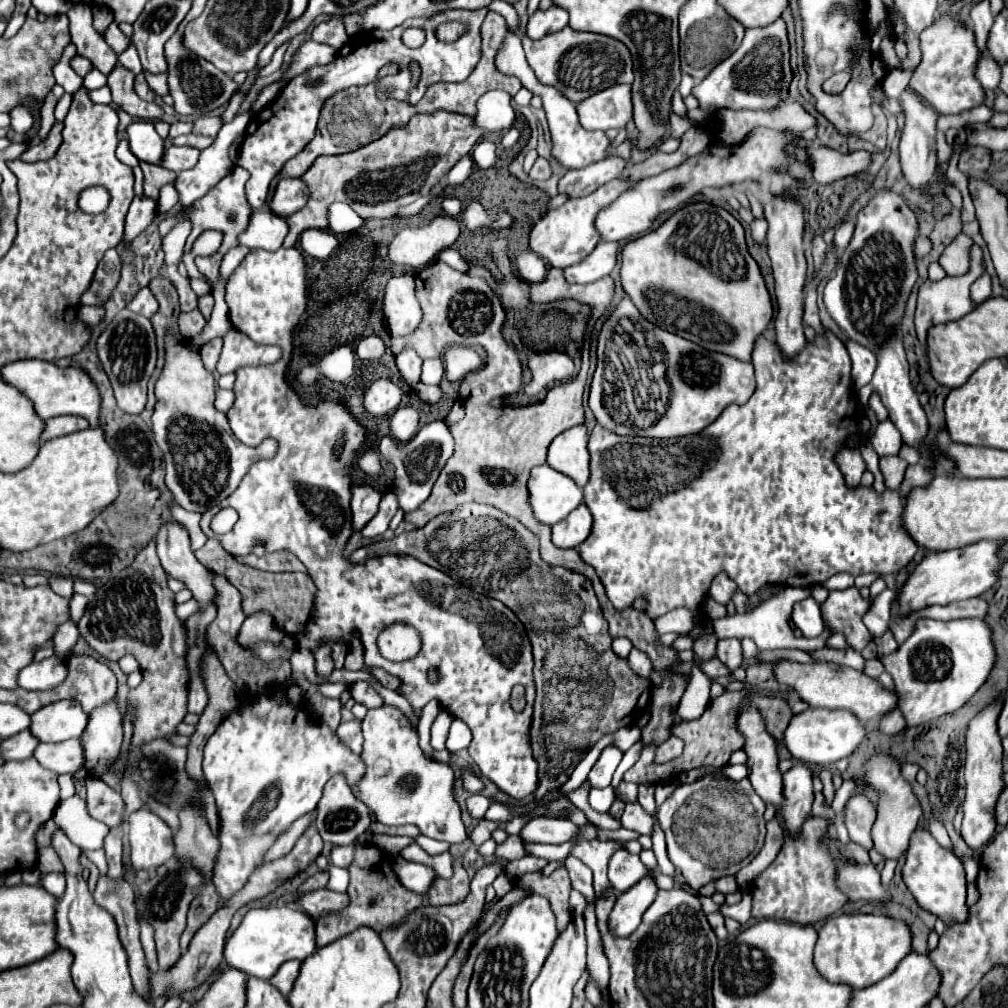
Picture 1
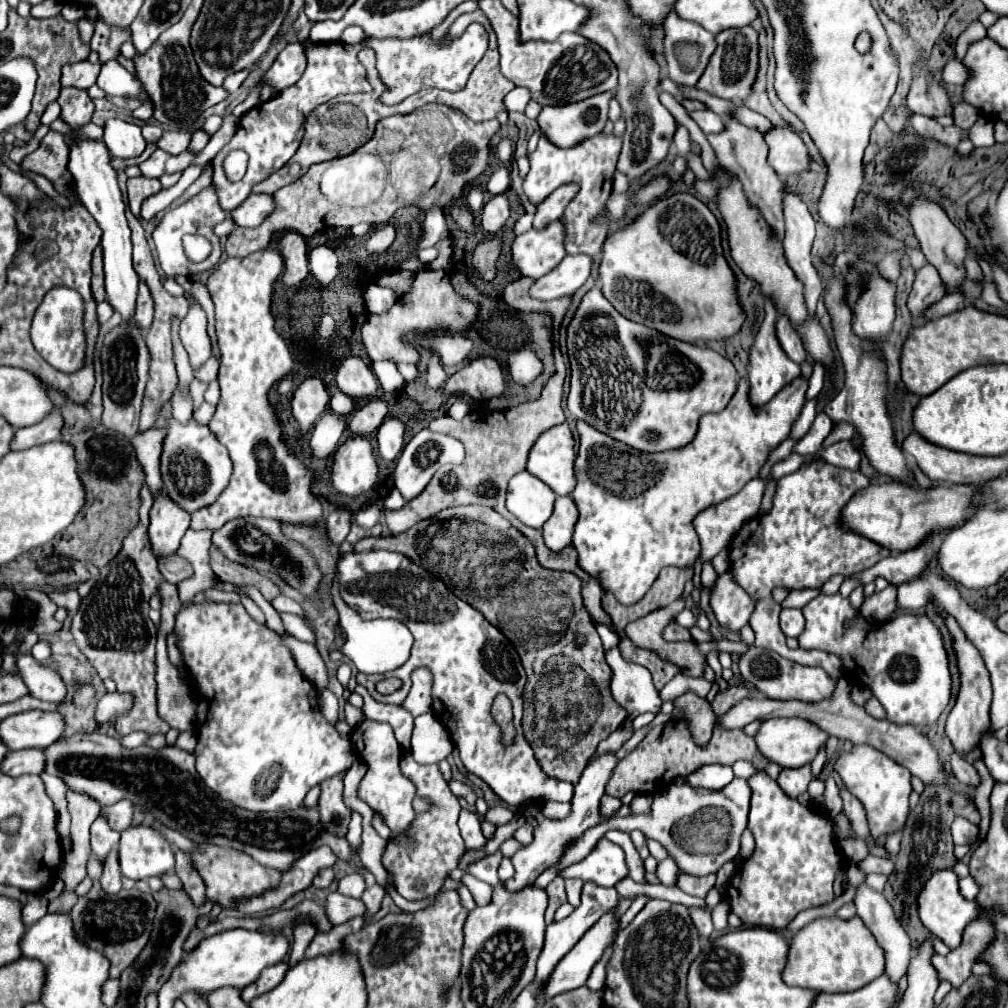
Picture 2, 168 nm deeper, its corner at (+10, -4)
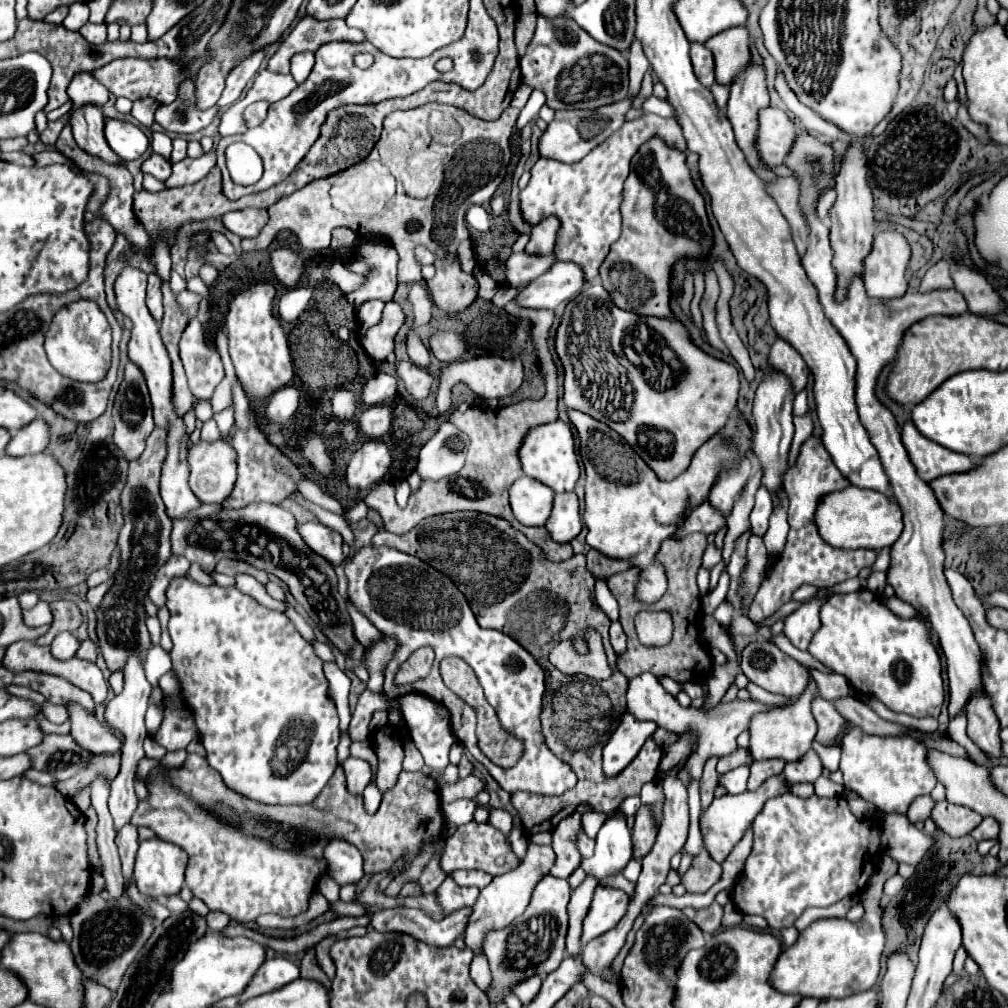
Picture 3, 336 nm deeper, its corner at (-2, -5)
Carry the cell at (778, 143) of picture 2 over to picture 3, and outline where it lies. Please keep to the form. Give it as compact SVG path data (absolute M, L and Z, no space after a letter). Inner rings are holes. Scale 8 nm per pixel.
M773 106L761 108L757 114L759 126L755 136L755 148L759 158L767 166L783 164L783 156L791 150L791 142L797 136L797 128L789 120L789 116Z

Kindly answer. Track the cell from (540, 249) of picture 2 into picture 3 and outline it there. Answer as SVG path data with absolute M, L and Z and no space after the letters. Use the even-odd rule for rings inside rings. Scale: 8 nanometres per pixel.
M527 252L511 254L505 264L505 276L509 286L521 286L535 278L539 278L551 264L555 262L555 254L551 256L527 256Z

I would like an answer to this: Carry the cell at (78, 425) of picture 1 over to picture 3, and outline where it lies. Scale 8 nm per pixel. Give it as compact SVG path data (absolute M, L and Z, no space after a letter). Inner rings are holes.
M37 418L11 436L5 454L17 458L27 454L39 454L45 448L47 448L47 424L43 424L43 420Z

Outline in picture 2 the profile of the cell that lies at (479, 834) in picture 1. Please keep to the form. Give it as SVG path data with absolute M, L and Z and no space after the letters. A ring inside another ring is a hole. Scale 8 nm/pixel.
M493 807L493 809L487 811L485 821L487 821L487 823L493 823L493 825L505 825L505 823L509 823L513 817L515 817L515 813L511 813L509 809L505 809L505 807Z

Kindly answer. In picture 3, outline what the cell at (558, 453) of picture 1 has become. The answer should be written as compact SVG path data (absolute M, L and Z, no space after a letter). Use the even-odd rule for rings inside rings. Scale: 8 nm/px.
M555 420L555 422L531 428L531 432L523 436L523 442L519 448L519 462L527 476L549 486L553 492L571 492L579 478L579 462L575 456L573 432L569 424Z

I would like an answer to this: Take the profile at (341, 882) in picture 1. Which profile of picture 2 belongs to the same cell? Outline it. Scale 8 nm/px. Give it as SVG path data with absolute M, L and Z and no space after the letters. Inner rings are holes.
M353 873L353 875L345 875L343 879L339 879L339 887L337 887L339 893L349 895L349 897L355 897L355 899L361 899L363 889L365 889L363 877L357 875L357 873Z

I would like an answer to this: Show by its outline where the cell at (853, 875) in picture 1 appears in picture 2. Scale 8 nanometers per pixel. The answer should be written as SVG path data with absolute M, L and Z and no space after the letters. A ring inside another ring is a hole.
M861 883L857 887L857 891L855 891L855 907L857 907L857 915L863 919L863 923L871 929L871 933L875 935L879 945L885 949L885 973L891 975L891 979L899 981L905 975L909 959L911 959L911 939L903 931L899 921L895 919L893 907L887 903L883 893L871 889L867 883Z

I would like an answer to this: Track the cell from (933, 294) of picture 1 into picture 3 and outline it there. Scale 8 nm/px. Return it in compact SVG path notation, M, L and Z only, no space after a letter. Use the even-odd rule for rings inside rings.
M939 260L935 266L931 266L925 276L921 278L919 292L931 292L931 290L943 290L943 288L953 288L953 278L949 272L951 264L947 260Z

